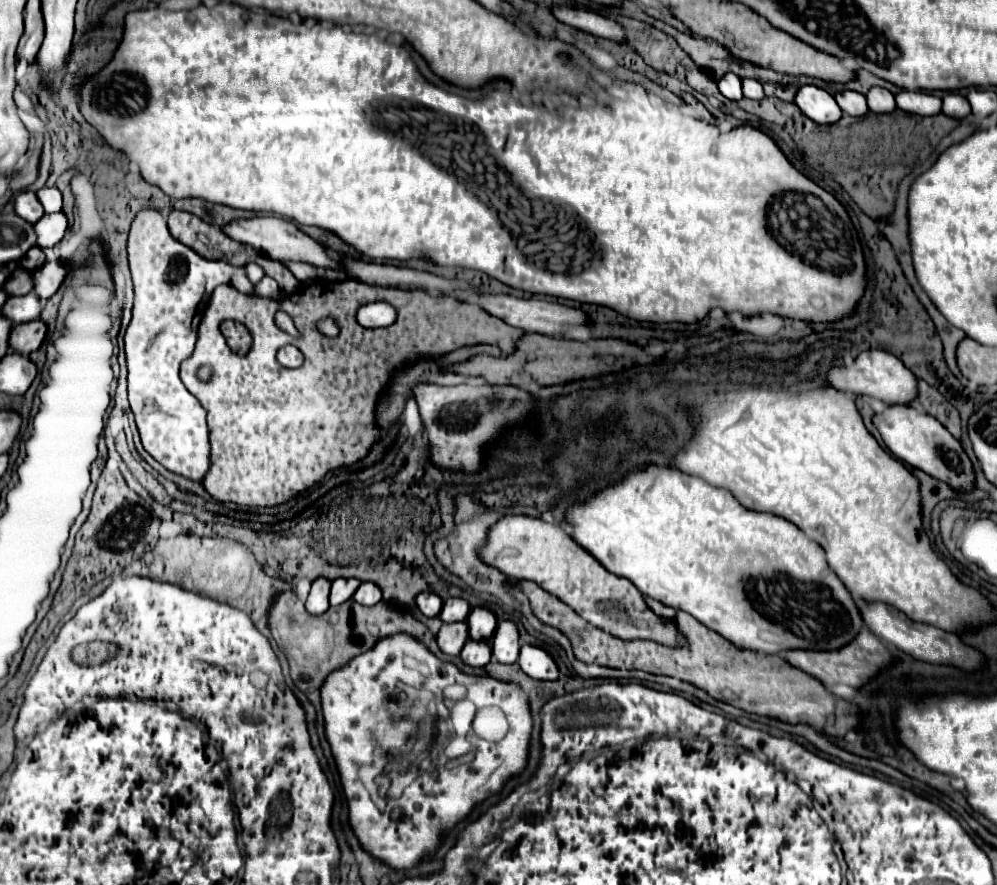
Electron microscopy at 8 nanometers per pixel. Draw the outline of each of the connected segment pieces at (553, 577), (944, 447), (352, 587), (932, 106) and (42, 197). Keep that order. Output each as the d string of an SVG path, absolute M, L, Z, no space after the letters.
M504 515L500 517L488 531L484 543L478 547L478 557L486 565L492 565L494 569L502 571L508 577L514 579L526 579L538 583L544 591L560 597L564 603L568 603L580 617L584 617L588 623L594 627L612 633L620 639L654 639L662 645L678 645L680 635L674 631L672 619L662 619L656 617L644 603L642 593L636 589L636 585L624 577L610 575L586 549L582 549L564 529L546 523L538 517L528 517L528 515Z
M918 403L888 405L884 411L872 417L874 427L880 431L884 445L892 455L914 469L920 469L958 491L970 491L974 487L974 473L968 455L962 451L960 441L954 439L938 419L926 415Z
M336 579L336 581L332 581L330 605L342 605L346 599L350 599L356 593L358 585L360 585L358 579Z
M902 89L896 95L896 107L914 115L936 115L940 113L940 105L942 101L934 95L922 93L922 91L908 91Z
M42 187L36 195L38 195L38 201L42 203L46 213L62 211L62 195L56 187Z

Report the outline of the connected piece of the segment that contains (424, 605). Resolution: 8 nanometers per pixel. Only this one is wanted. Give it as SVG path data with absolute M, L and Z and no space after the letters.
M424 591L424 593L420 593L416 597L416 605L422 611L422 615L426 615L426 617L438 617L438 613L442 609L442 599L436 593Z

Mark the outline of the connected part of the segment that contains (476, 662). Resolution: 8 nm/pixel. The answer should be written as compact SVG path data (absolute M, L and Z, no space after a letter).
M466 641L460 659L468 667L484 667L486 663L490 663L490 647L486 645L486 641Z

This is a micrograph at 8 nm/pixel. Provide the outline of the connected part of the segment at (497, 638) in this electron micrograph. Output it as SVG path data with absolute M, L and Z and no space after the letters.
M502 621L492 639L490 639L490 647L492 647L492 655L498 663L502 665L512 665L518 661L518 627L510 621Z

